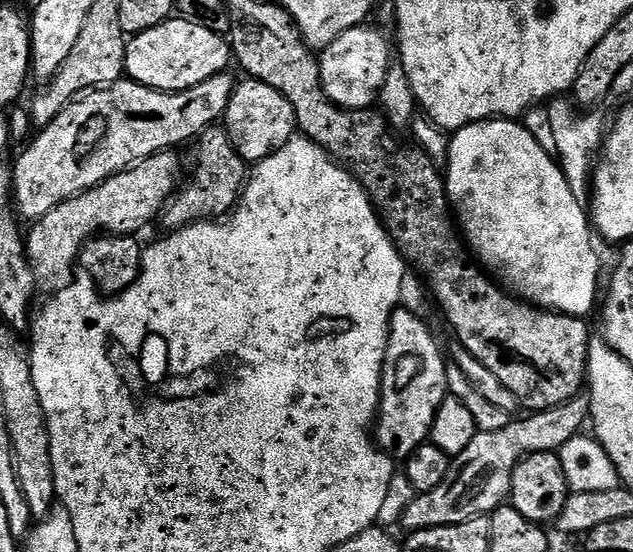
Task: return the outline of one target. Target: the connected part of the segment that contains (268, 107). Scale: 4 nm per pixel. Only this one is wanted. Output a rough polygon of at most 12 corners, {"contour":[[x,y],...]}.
{"contour":[[243,78],[224,130],[244,162],[272,157],[298,118],[284,93]]}

